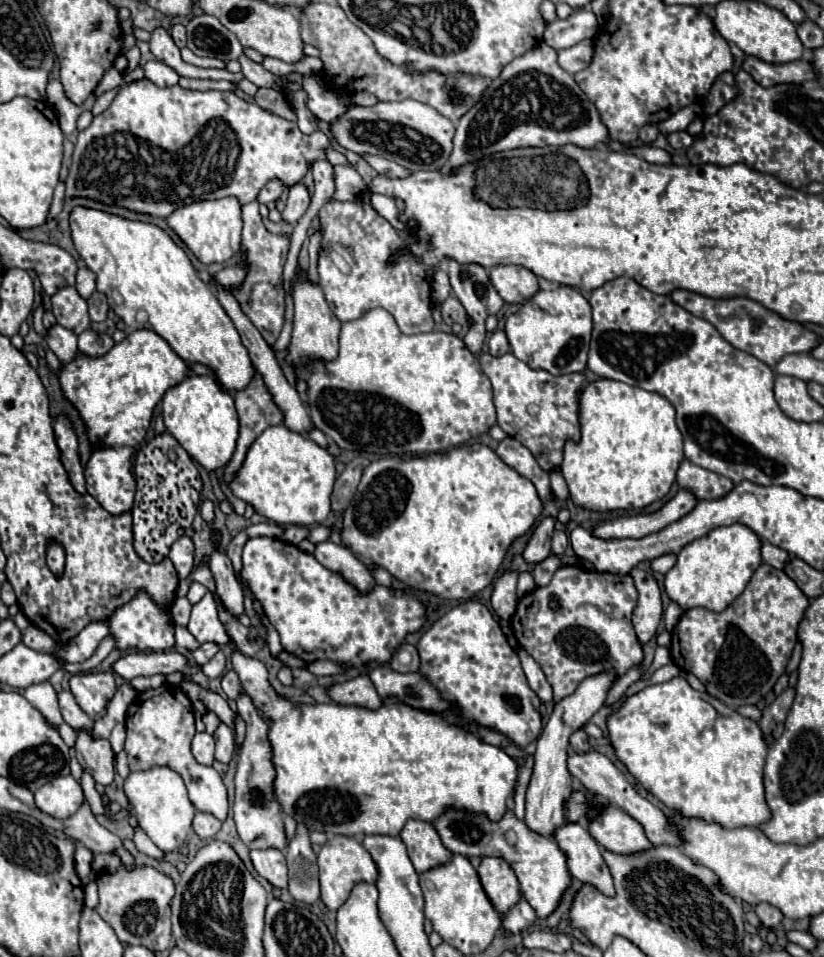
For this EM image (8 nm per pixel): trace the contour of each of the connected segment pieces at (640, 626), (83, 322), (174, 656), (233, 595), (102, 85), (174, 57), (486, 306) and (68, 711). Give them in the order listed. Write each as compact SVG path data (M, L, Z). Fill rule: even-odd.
M631 569L629 575L635 581L635 587L639 591L639 603L633 611L633 627L635 635L641 645L645 645L657 631L657 625L663 615L661 607L661 591L657 587L657 581L653 579L651 573L645 573L641 569Z
M63 287L51 297L51 309L57 323L73 333L83 333L89 329L91 319L87 313L87 301L75 291L75 287Z
M159 651L159 653L129 653L113 663L113 673L123 677L125 681L139 675L155 675L155 673L183 673L191 675L193 669L187 665L187 657L177 651Z
M215 551L211 555L209 569L215 579L215 593L219 595L219 601L235 619L239 619L241 613L245 611L243 609L243 587L235 575L233 565L231 565L229 557L225 555L225 551Z
M115 67L107 69L107 71L105 71L105 75L103 75L103 79L99 81L99 95L101 95L103 91L115 89L117 85L121 85L121 81L123 81L123 75L121 75Z
M159 27L153 31L151 35L151 53L161 61L165 63L167 67L171 67L173 71L177 71L181 77L195 77L195 79L227 79L227 81L239 81L243 79L241 73L229 73L227 69L201 69L201 67L195 67L195 65L189 65L181 59L179 55L179 47L173 43L171 35Z
M455 259L449 261L449 281L451 281L451 289L453 293L457 295L457 299L461 301L461 305L465 307L465 311L473 317L473 325L469 327L469 333L463 337L463 343L465 347L479 357L481 353L481 347L483 347L483 341L487 337L487 331L485 331L485 319L489 315L495 315L501 307L503 307L503 299L499 297L499 293L495 291L491 279L489 279L489 273L485 267L481 265L475 265L475 263L469 263L469 265L461 265L457 263Z
M59 691L57 699L59 699L59 707L67 725L71 725L75 731L79 727L93 727L93 721L81 711L81 707L77 705L75 697L69 691Z

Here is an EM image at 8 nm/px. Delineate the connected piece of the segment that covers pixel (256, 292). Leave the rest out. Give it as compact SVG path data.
M257 200L241 207L243 217L243 231L241 231L241 247L239 247L239 261L237 265L243 265L247 269L243 283L233 289L227 287L229 293L237 299L243 313L251 319L251 323L259 329L263 339L273 345L281 333L283 327L283 315L285 315L285 293L283 293L283 265L289 251L289 239L285 235L273 235L263 227L262 217L259 212Z

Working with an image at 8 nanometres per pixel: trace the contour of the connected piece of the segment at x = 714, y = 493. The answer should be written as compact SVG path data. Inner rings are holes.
M687 459L681 461L679 471L677 471L677 483L681 489L687 489L693 493L697 501L707 501L707 499L721 499L733 489L733 481L717 475L713 471L707 471L703 467L697 467L689 463Z

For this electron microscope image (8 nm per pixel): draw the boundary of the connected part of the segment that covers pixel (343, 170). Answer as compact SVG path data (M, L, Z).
M335 167L335 185L337 189L333 199L343 199L343 201L357 199L361 191L365 191L363 179L355 175L355 169L349 169L349 167Z

